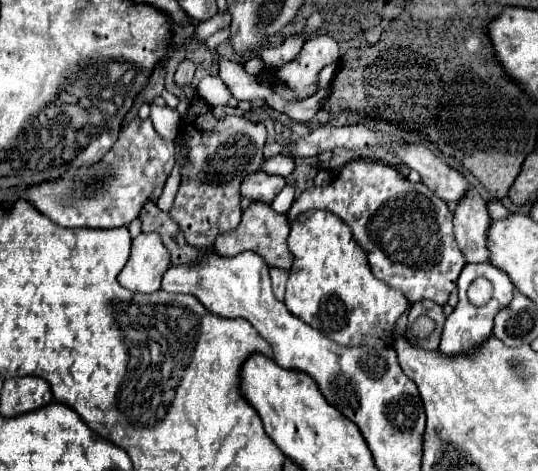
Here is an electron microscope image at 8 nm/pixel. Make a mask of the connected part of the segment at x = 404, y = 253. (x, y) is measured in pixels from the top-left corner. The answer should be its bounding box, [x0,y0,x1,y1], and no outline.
[288,159,466,305]

